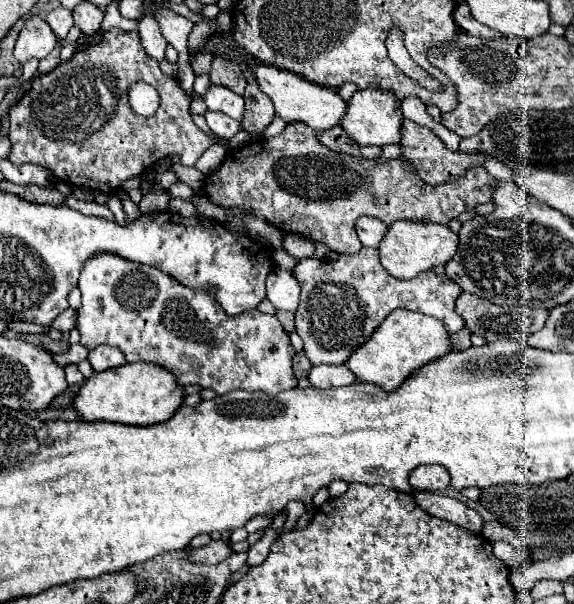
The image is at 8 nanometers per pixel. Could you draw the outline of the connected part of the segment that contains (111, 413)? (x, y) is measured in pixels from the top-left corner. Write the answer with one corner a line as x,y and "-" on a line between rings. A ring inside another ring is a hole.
134,362
94,374
86,380
74,400
74,408
84,420
124,422
130,426
152,426
166,422
184,402
184,386
164,366
150,362

